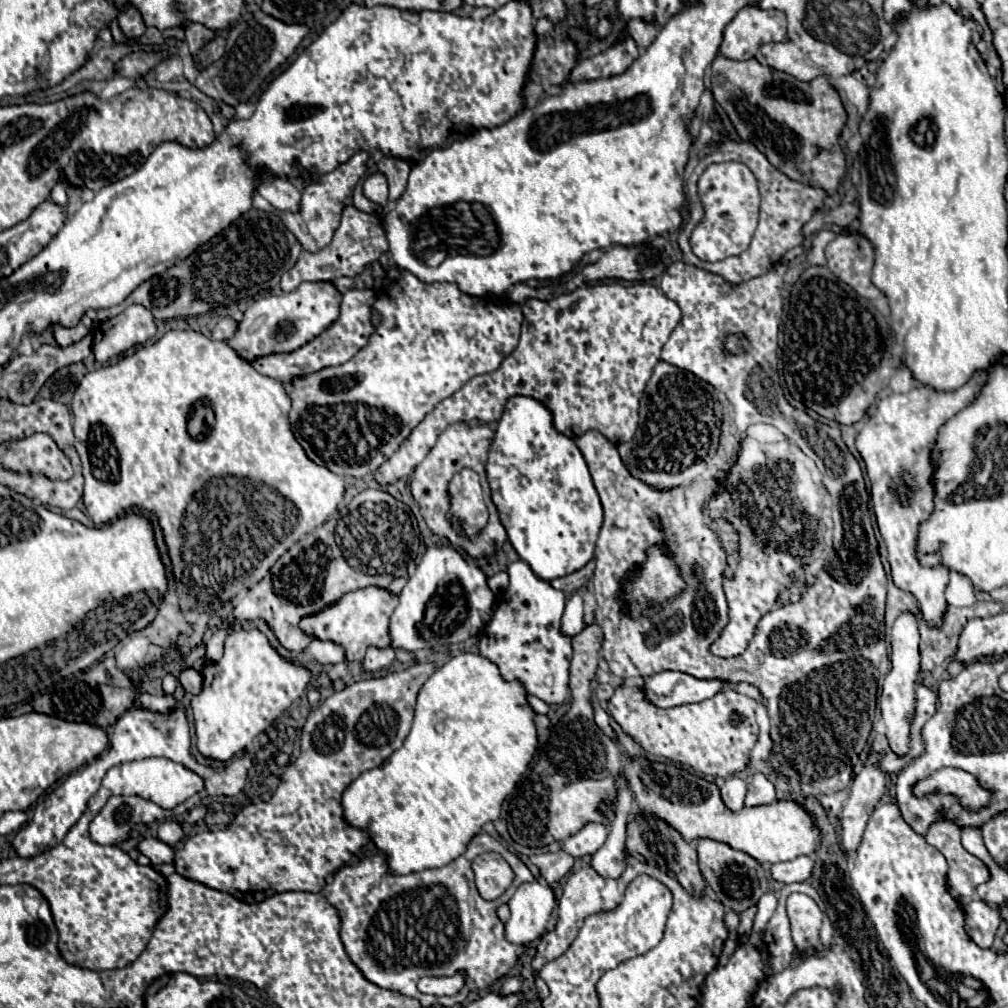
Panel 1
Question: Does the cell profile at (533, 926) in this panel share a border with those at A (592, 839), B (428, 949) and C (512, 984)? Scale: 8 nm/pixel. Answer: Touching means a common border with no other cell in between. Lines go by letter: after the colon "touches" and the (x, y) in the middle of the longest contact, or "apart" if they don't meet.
A: apart
B: touches (508, 939)
C: apart

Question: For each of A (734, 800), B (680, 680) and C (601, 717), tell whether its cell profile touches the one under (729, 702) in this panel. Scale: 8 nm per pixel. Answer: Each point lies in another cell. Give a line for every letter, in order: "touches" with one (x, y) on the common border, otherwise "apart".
A: touches (722, 776)
B: touches (672, 706)
C: touches (607, 711)

